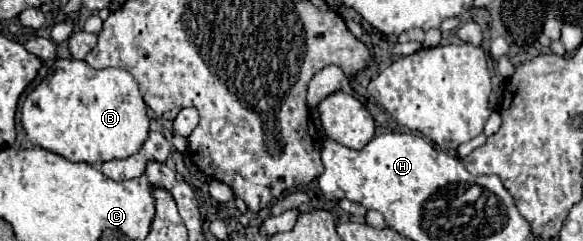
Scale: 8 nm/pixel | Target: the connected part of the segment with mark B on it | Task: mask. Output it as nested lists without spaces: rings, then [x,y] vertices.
[[[55,60],[55,72],[25,98],[21,124],[35,146],[87,164],[133,156],[149,136],[147,104],[135,78],[119,68],[93,70],[81,60]]]

